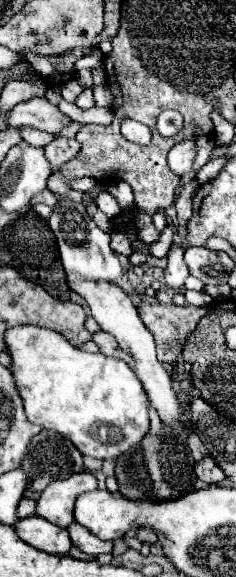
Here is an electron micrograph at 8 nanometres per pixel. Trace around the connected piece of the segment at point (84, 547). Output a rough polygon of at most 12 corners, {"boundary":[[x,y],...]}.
{"boundary":[[71,524],[73,546],[89,556],[109,554],[113,542],[99,540],[79,524]]}

